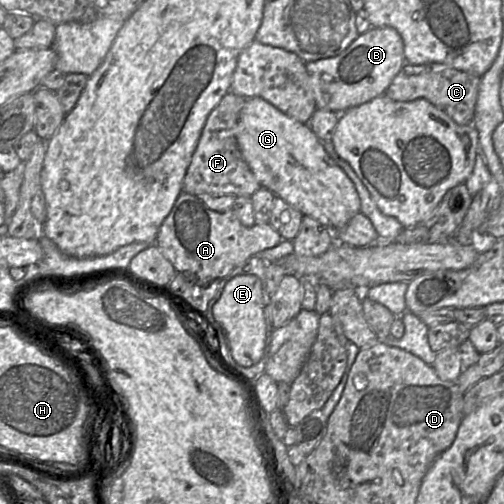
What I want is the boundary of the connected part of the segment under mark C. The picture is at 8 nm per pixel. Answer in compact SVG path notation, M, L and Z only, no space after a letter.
M406 63L385 91L395 101L426 99L444 111L459 125L473 124L481 77L441 63L413 65Z

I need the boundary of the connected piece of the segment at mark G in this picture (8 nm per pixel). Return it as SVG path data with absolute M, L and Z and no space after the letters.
M261 97L246 98L236 127L241 155L261 187L331 231L344 228L361 210L354 183L328 155L309 124L282 113Z

